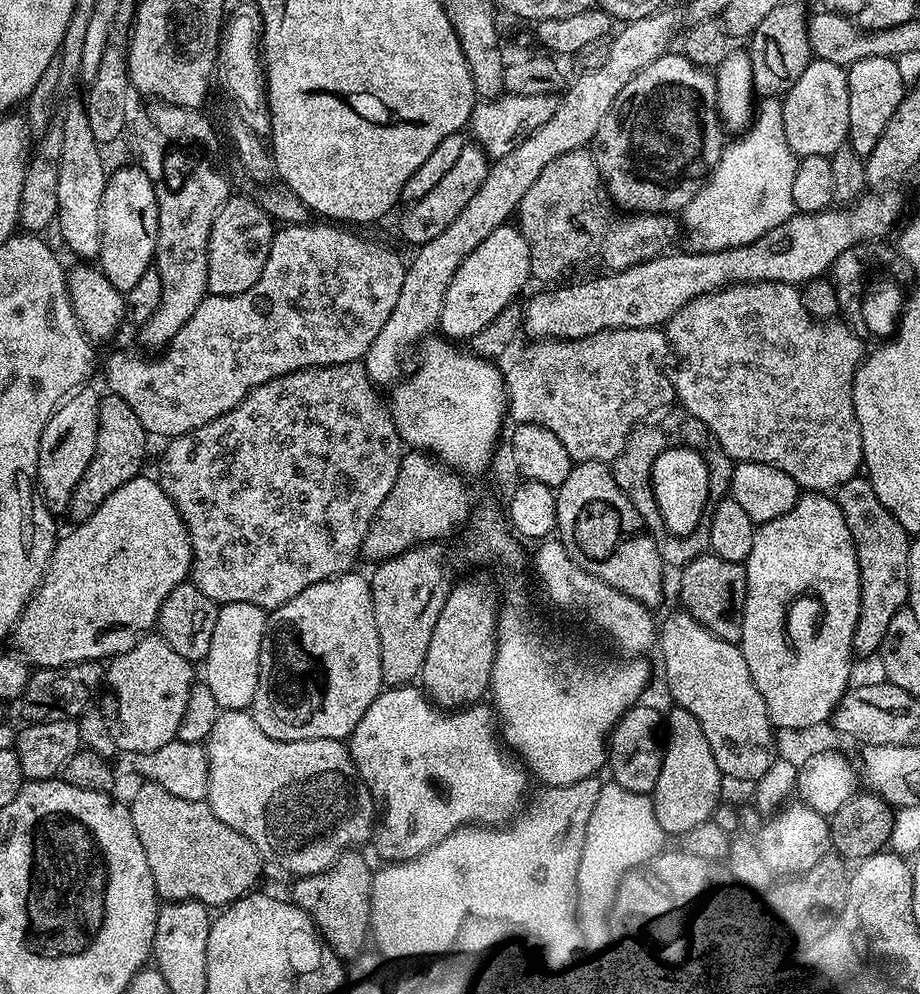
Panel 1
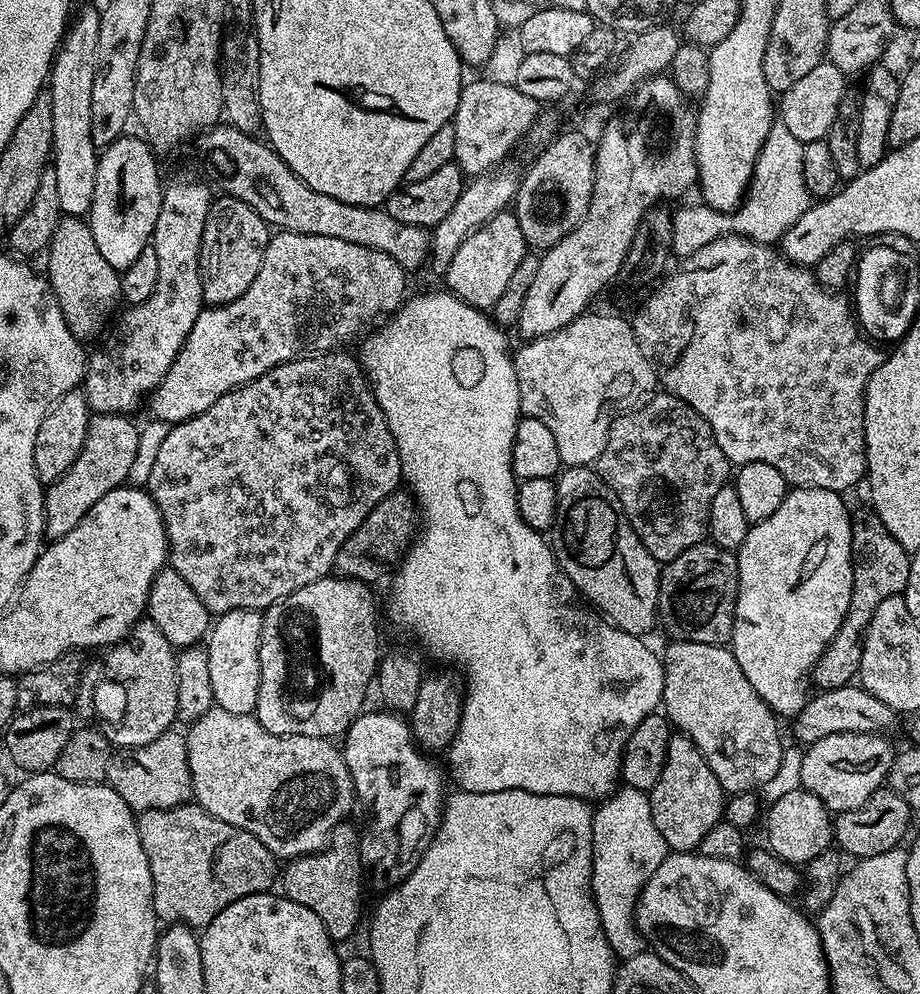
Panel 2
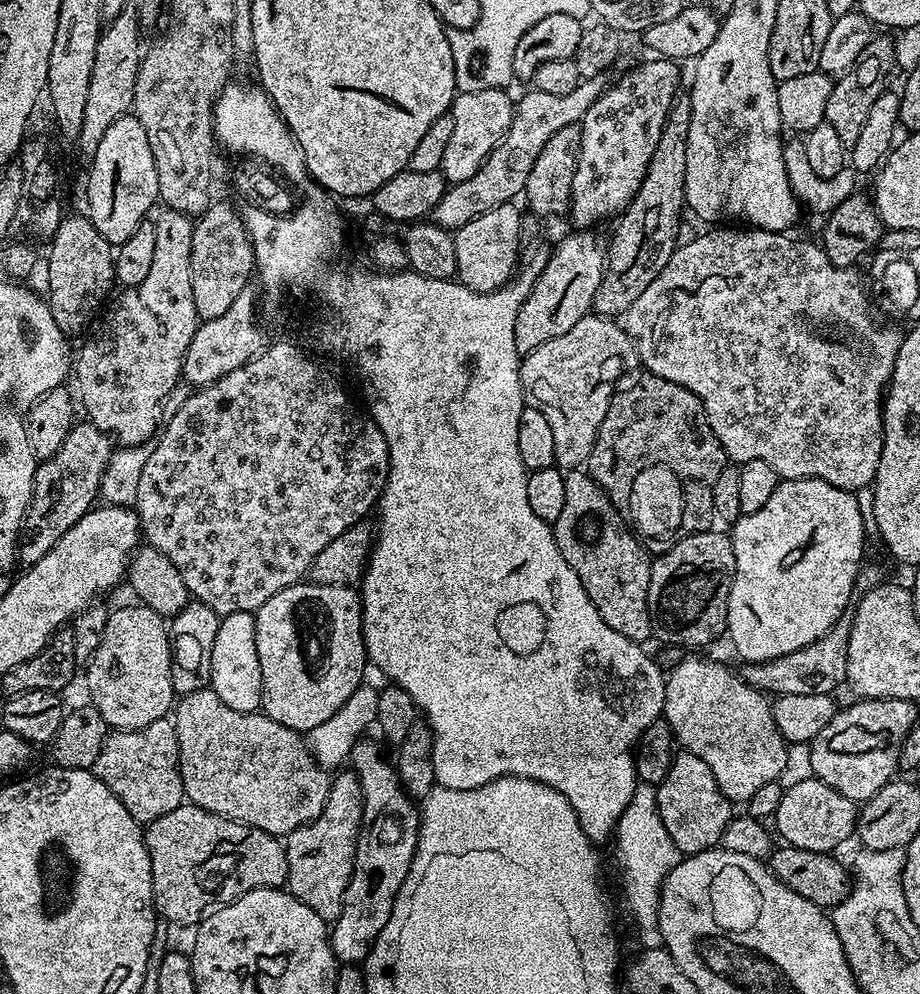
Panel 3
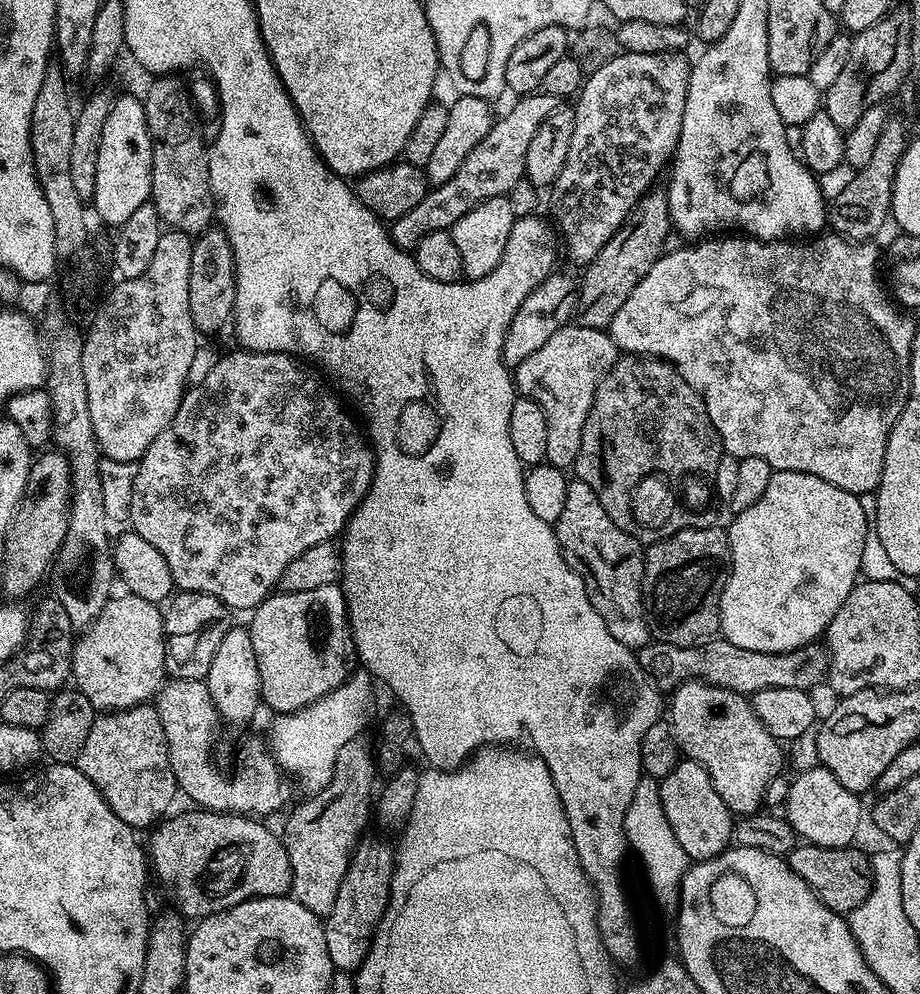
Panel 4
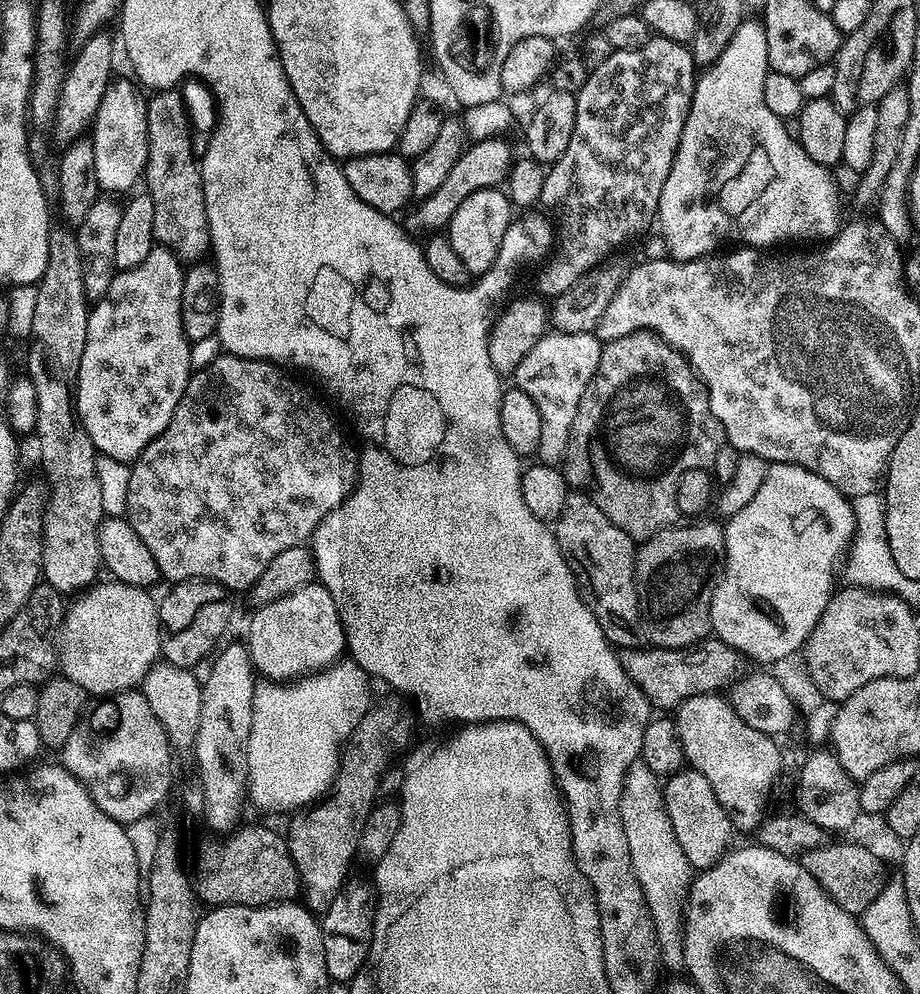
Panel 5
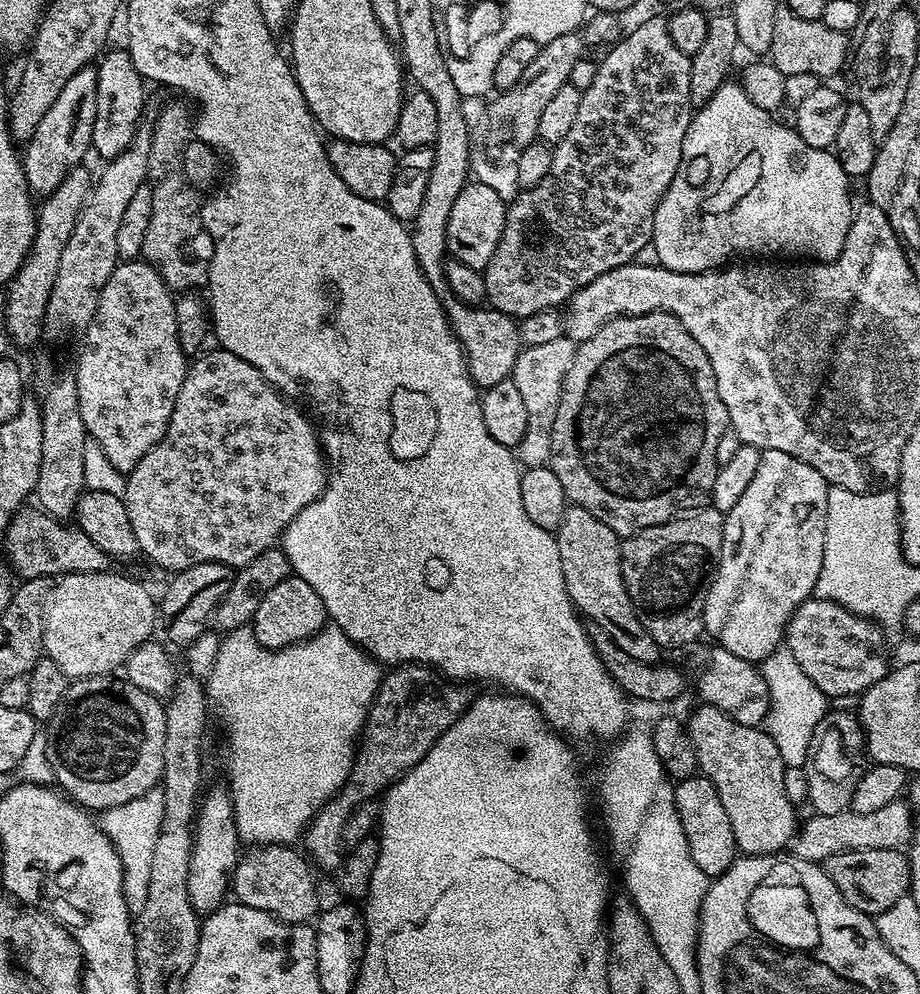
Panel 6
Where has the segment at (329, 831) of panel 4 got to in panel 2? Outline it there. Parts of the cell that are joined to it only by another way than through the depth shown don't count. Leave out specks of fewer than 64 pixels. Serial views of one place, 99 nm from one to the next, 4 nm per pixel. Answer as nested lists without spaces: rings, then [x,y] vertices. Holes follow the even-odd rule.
[[[351,823],[338,825],[332,832],[328,847],[310,856],[297,856],[289,860],[282,868],[283,895],[289,896],[294,902],[306,906],[306,910],[314,910],[318,918],[322,918],[322,926],[326,926],[328,935],[333,941],[348,940],[356,932],[360,924],[360,887],[366,884],[366,869],[360,861],[360,832],[351,828]]]

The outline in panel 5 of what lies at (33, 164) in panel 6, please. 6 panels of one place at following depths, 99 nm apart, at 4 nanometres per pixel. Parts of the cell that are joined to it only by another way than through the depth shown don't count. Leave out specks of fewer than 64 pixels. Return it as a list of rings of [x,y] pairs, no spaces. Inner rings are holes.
[[[107,31],[96,32],[90,39],[83,41],[76,52],[76,57],[71,57],[67,65],[62,90],[58,98],[56,115],[50,125],[50,136],[60,146],[72,144],[81,139],[91,129],[92,119],[98,114],[98,106],[102,102],[102,94],[106,94],[108,85],[114,79],[112,73],[112,40],[107,36]]]

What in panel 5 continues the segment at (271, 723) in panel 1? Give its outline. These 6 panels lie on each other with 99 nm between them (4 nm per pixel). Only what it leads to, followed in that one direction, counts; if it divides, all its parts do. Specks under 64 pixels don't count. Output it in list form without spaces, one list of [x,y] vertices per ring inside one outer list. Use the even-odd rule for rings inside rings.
[[[319,582],[303,584],[298,590],[255,609],[251,614],[253,616],[248,624],[246,647],[252,659],[253,669],[261,677],[274,682],[290,682],[295,678],[323,670],[345,655],[344,627],[338,618],[338,606],[334,606],[330,590],[326,590]]]

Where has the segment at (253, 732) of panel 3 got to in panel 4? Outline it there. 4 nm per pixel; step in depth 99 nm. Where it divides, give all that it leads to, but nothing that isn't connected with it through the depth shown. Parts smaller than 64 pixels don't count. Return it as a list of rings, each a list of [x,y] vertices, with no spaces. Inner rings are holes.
[[[169,679],[154,697],[154,707],[166,734],[166,746],[170,758],[170,770],[176,779],[176,787],[193,800],[193,805],[210,812],[225,814],[247,814],[253,818],[268,818],[275,812],[283,813],[289,807],[288,799],[292,792],[288,789],[290,780],[276,763],[276,757],[267,747],[264,748],[258,741],[252,740],[240,752],[240,765],[236,768],[236,777],[227,780],[220,773],[218,765],[212,761],[212,743],[216,740],[216,724],[221,723],[220,715],[216,712],[214,702],[210,698],[210,690],[204,680],[174,680]]]

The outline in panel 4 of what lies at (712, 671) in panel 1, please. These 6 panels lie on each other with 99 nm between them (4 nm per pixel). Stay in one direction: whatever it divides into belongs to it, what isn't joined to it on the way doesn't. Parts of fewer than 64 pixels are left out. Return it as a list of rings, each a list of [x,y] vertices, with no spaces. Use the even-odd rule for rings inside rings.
[[[688,680],[685,684],[681,684],[679,688],[671,693],[670,699],[672,699],[672,720],[670,719],[670,727],[672,737],[676,739],[676,747],[680,749],[681,753],[687,759],[698,761],[706,770],[706,774],[710,774],[710,782],[714,782],[714,790],[718,790],[718,798],[722,798],[722,802],[726,802],[728,809],[737,817],[743,818],[759,813],[762,805],[765,803],[764,795],[767,792],[767,787],[770,786],[770,782],[775,776],[781,775],[782,768],[780,768],[780,763],[785,763],[786,756],[783,751],[780,753],[781,745],[767,732],[763,724],[761,724],[751,703],[741,693],[731,692],[725,688],[714,688],[711,684],[706,684],[702,680]]]

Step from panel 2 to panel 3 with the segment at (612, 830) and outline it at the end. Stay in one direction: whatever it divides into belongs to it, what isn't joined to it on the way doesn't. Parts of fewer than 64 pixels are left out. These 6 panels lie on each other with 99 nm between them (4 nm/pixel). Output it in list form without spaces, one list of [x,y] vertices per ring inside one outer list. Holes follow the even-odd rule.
[[[637,783],[630,798],[630,806],[622,810],[614,833],[616,844],[616,864],[620,867],[620,880],[624,883],[624,900],[628,903],[628,912],[640,931],[641,945],[644,948],[661,947],[658,917],[660,915],[660,891],[664,879],[674,870],[678,853],[667,839],[661,838],[662,814],[658,814],[656,790],[653,785]],[[656,839],[660,840],[656,840]],[[652,840],[656,840],[652,844]]]

